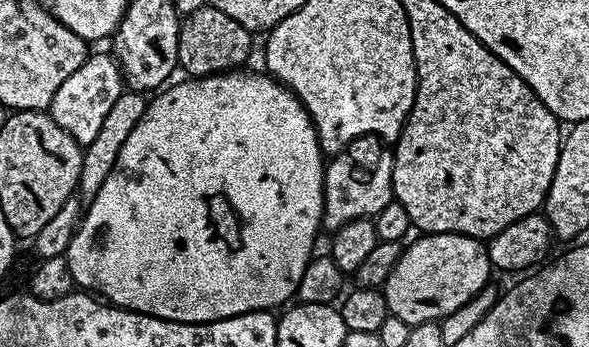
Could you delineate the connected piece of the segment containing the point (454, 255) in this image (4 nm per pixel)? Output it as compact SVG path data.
M428 234L419 236L412 246L404 249L401 260L393 268L389 280L383 285L382 292L387 297L387 309L392 315L400 317L410 327L422 322L433 322L457 312L465 300L477 296L481 288L488 285L487 278L493 274L491 261L487 258L487 247L480 239L471 238L468 234Z

